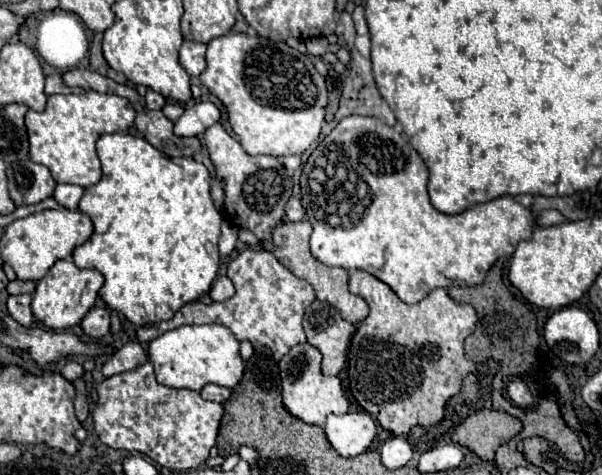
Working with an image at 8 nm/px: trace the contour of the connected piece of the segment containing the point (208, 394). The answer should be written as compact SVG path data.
M206 384L200 390L200 394L204 400L214 400L214 402L226 402L230 398L230 390L224 386L218 386L218 384Z

